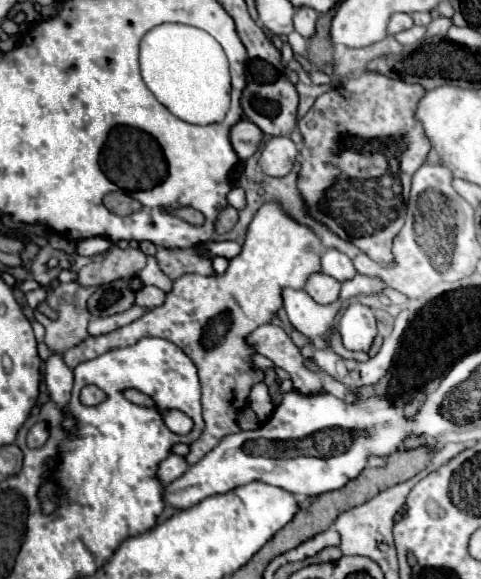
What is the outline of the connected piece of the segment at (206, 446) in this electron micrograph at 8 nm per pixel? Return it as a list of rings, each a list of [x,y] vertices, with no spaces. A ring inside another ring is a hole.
[[[270,201],[264,203],[256,217],[252,219],[250,227],[248,227],[248,235],[246,235],[246,243],[242,247],[242,253],[236,255],[234,259],[230,259],[230,267],[226,269],[224,275],[212,275],[212,277],[200,277],[200,275],[183,275],[174,283],[174,289],[166,295],[164,305],[156,307],[156,309],[148,309],[140,319],[128,323],[126,327],[114,329],[106,335],[98,335],[98,337],[88,337],[82,343],[74,345],[72,349],[68,349],[64,353],[64,361],[68,363],[68,367],[76,367],[78,363],[86,361],[86,359],[94,359],[114,347],[126,347],[136,343],[142,337],[162,337],[168,339],[172,343],[176,343],[198,367],[198,375],[200,375],[200,383],[202,383],[202,417],[206,421],[204,433],[200,435],[198,441],[194,441],[190,445],[190,453],[186,455],[186,461],[190,465],[198,463],[210,449],[214,449],[214,445],[218,445],[218,441],[230,433],[238,433],[240,427],[236,423],[238,413],[244,409],[250,387],[258,381],[262,381],[264,373],[260,369],[256,369],[250,363],[250,355],[252,349],[246,345],[246,335],[250,331],[254,331],[258,325],[270,323],[270,319],[274,317],[274,313],[282,307],[282,289],[284,287],[292,287],[292,289],[302,289],[308,275],[320,271],[320,255],[322,255],[322,243],[320,237],[308,227],[302,225],[298,221],[294,221],[280,203]]]

